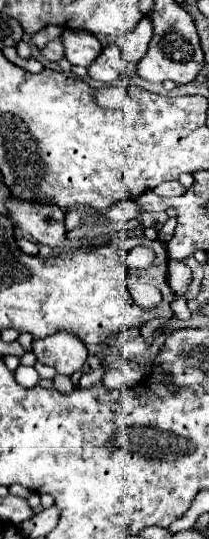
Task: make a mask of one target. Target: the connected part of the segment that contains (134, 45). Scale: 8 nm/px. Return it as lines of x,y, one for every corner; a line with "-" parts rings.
143,17
139,21
139,25
135,27
135,31
125,35
121,41
121,53
123,53
125,61
139,63
141,57
145,57
145,53
147,53
151,37
153,37
153,23
149,17

